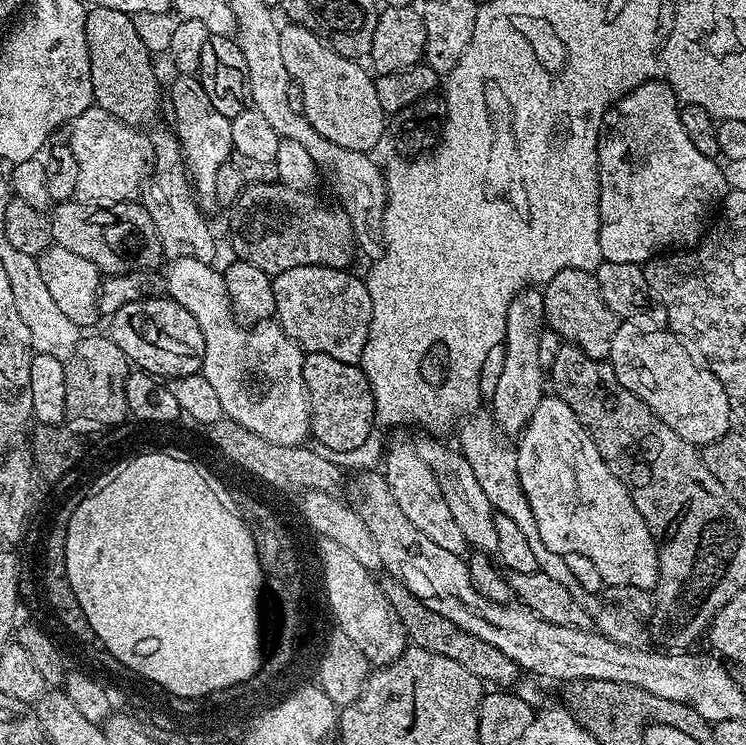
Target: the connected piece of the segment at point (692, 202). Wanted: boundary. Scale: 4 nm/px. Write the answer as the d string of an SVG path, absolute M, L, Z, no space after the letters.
M650 80L620 97L605 111L596 147L600 175L598 246L601 261L617 266L643 266L653 256L681 246L695 249L704 239L714 213L723 205L724 197L730 191L723 167L719 163L716 165L713 157L701 154L694 142L690 142L686 130L682 130L680 110L676 91L669 84Z

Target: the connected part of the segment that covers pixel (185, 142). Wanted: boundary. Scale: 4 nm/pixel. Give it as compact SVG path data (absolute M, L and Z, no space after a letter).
M180 74L172 84L172 116L176 119L174 131L184 149L184 162L188 166L188 174L196 199L201 209L209 210L217 207L214 185L218 179L218 169L229 163L233 155L232 121L227 116L218 114L217 108L210 103L210 97L202 86L199 75Z

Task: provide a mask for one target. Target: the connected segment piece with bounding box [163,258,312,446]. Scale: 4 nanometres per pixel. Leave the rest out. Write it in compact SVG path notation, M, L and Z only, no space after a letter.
M178 258L167 266L168 272L163 273L167 295L190 310L190 314L194 314L194 322L198 322L198 330L202 330L202 338L206 342L202 375L218 393L218 402L222 402L225 417L246 426L246 430L258 434L258 438L266 438L266 442L278 442L278 446L303 445L312 430L312 407L304 381L304 349L283 332L279 323L271 319L248 326L252 328L243 328L233 309L223 275L215 272L212 264L203 264L194 258Z

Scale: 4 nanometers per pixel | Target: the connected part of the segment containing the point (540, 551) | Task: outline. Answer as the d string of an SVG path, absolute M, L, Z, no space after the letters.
M477 407L476 411L468 413L459 421L459 428L460 443L458 443L458 448L464 454L466 461L470 462L470 467L474 470L474 475L478 478L483 493L490 500L490 506L499 515L512 518L517 523L517 527L520 527L521 533L525 535L526 542L530 545L530 550L533 551L534 560L540 572L547 574L551 579L555 579L557 583L561 583L565 588L577 589L576 577L567 566L564 556L550 547L546 547L542 542L538 524L532 510L530 510L530 502L527 501L522 482L519 481L517 449L512 444L510 446L504 441L507 439L497 428L493 413L487 407Z

